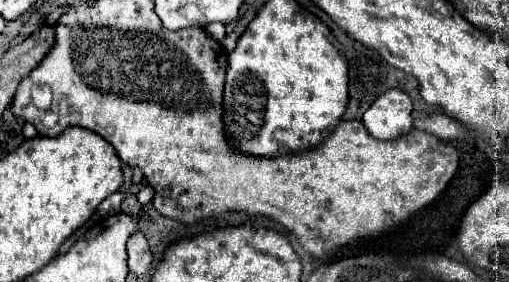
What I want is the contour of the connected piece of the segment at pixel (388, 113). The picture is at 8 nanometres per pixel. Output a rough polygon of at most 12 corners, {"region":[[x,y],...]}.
{"region":[[390,88],[364,112],[376,140],[412,130],[412,100]]}

